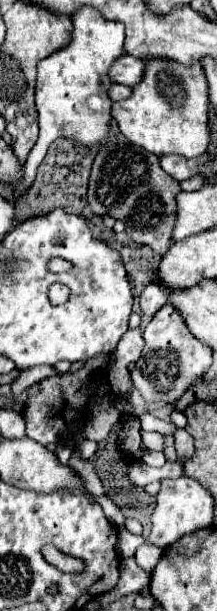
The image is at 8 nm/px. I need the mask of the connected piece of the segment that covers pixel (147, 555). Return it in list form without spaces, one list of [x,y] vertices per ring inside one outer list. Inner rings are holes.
[[[143,543],[143,545],[137,549],[137,553],[135,553],[135,561],[137,561],[137,565],[143,567],[145,571],[153,571],[153,567],[159,563],[161,555],[163,555],[163,549],[159,549],[159,547],[151,545],[151,543]]]

